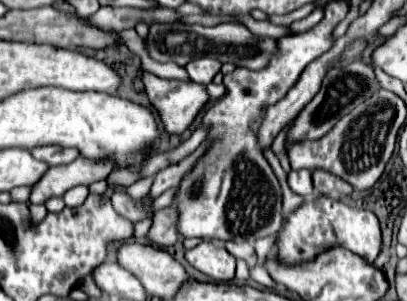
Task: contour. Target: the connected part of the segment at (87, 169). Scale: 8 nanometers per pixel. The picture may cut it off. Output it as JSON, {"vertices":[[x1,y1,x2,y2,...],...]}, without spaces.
{"vertices":[[76,158,64,166,52,166,48,174,34,186,30,194,30,202,46,202,52,196,64,196,74,186,90,186,92,182,104,180,112,172,112,166,100,166,100,162,84,162,84,158]]}

